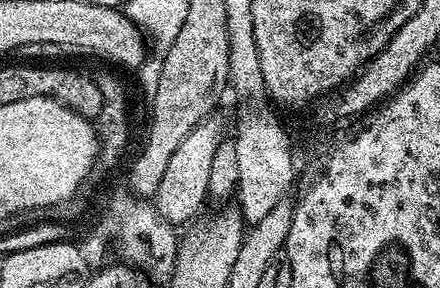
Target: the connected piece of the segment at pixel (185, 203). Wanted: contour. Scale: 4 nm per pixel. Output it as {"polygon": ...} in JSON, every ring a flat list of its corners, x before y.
{"polygon":[[218,116,205,118,190,134,179,148,175,148,175,156,167,164,167,172,163,172,163,180,159,180,159,188,155,195,155,205,159,216,171,223,173,227,180,227,180,222,189,224,209,198,209,181,211,180,211,160,215,160,215,148,226,141,225,122]]}

